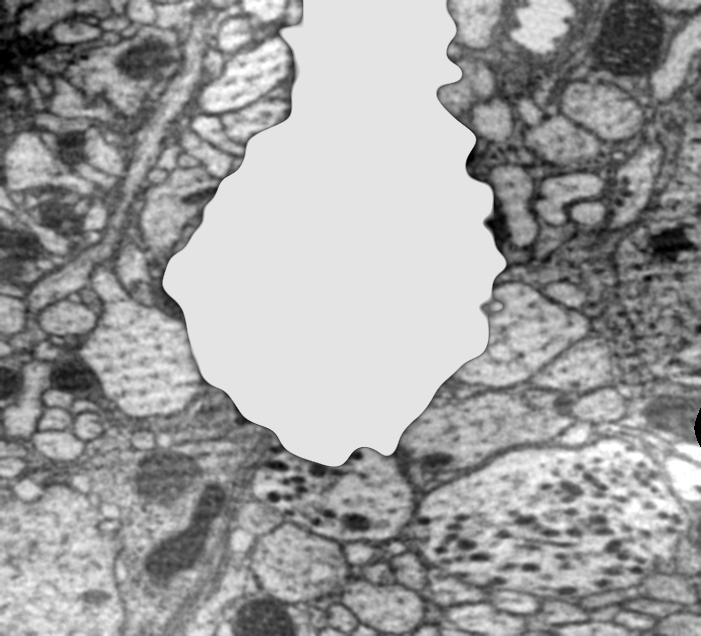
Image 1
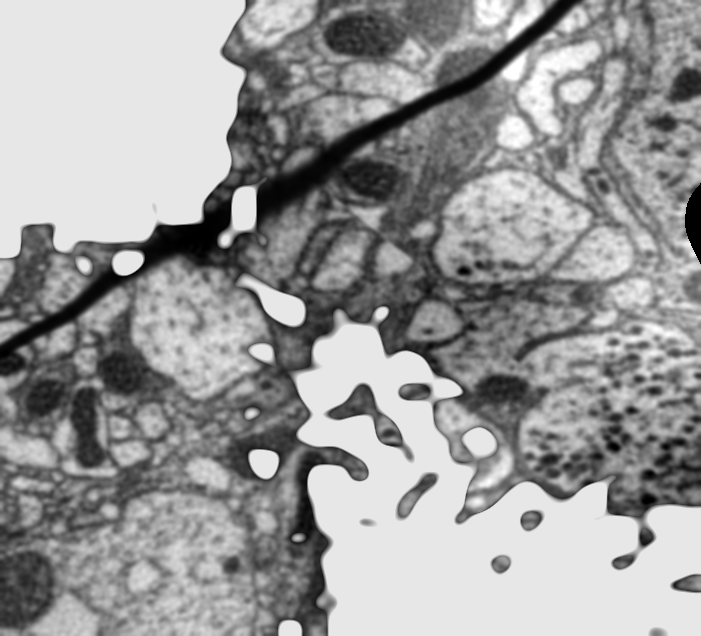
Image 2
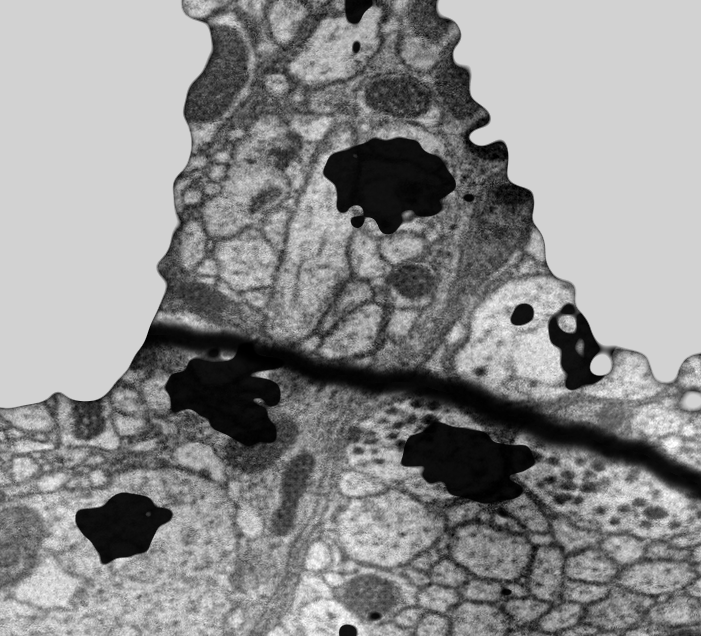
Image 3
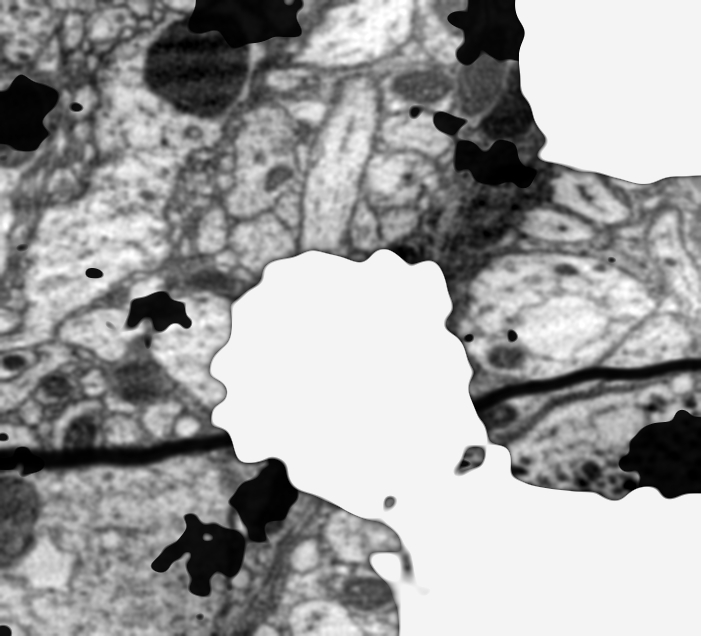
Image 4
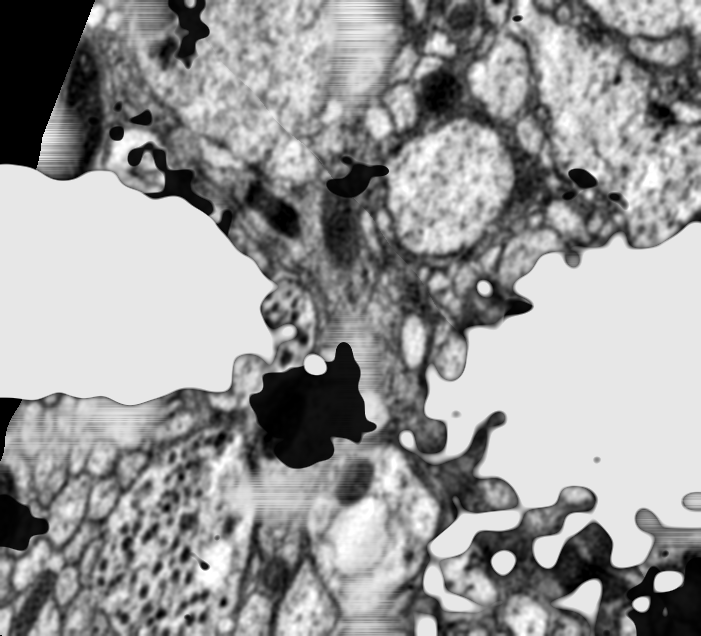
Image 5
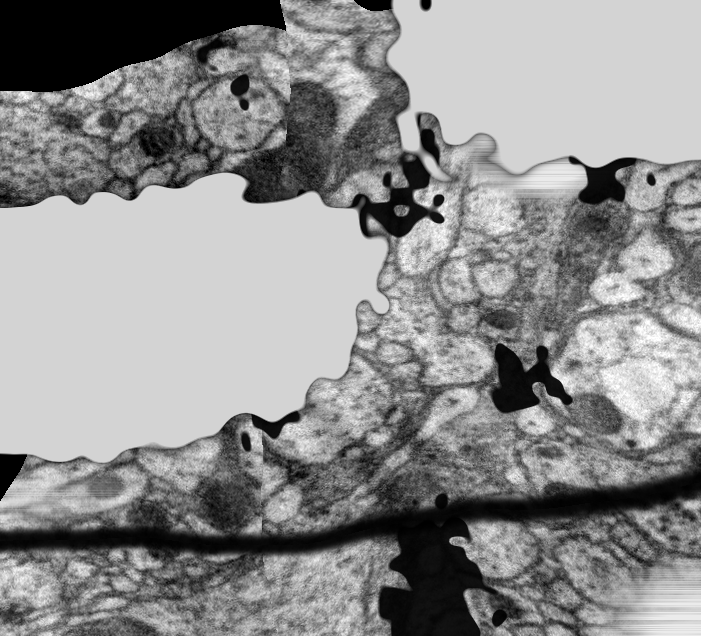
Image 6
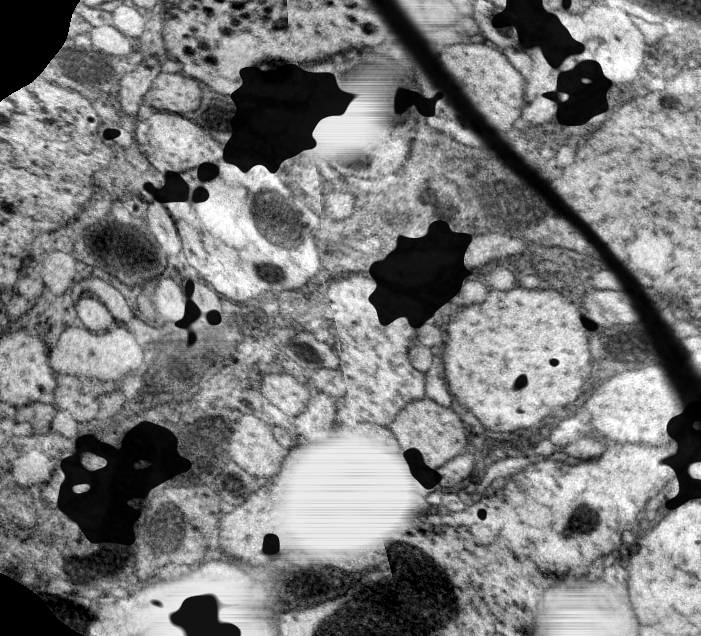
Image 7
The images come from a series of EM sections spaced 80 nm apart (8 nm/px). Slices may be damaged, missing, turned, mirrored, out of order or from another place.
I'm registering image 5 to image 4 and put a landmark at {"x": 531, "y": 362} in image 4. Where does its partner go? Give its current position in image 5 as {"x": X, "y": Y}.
{"x": 340, "y": 500}

